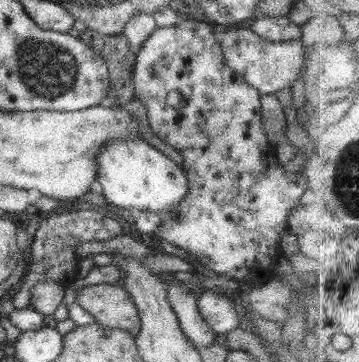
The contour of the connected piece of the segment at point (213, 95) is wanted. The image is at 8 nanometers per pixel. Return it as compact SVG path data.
M190 18L183 19L179 23L175 23L171 27L157 28L141 45L136 53L135 65L133 65L133 101L141 101L146 106L148 112L149 124L151 130L161 139L165 144L183 156L183 165L181 169L185 173L187 187L189 192L179 203L179 207L175 209L177 213L176 218L169 219L166 213L162 214L163 218L159 227L155 229L153 237L157 240L165 240L171 245L177 245L184 249L190 256L201 262L202 265L209 267L213 273L225 275L225 278L233 277L233 280L239 282L246 282L247 284L254 284L254 287L261 286L267 281L275 277L273 265L278 261L280 256L279 243L281 235L293 225L299 223L304 219L304 212L302 211L302 198L305 196L308 189L307 180L299 177L298 174L289 171L286 167L279 165L277 158L272 153L272 147L269 139L265 136L264 126L262 123L261 112L261 94L251 87L243 75L235 73L229 65L225 65L223 59L223 51L217 38L217 34L213 31L213 27L205 21L195 21Z

